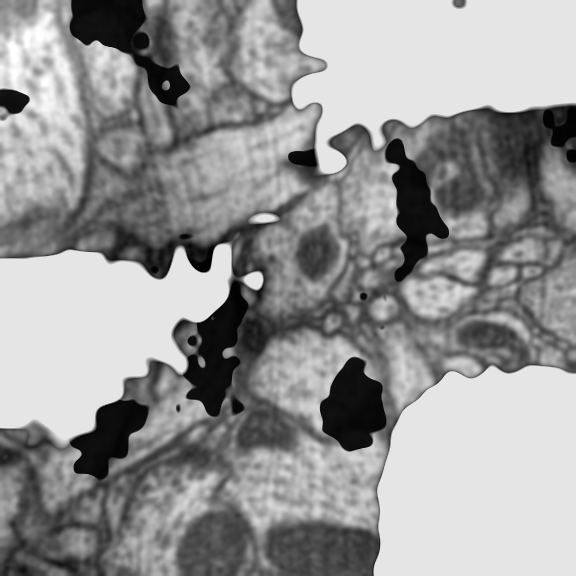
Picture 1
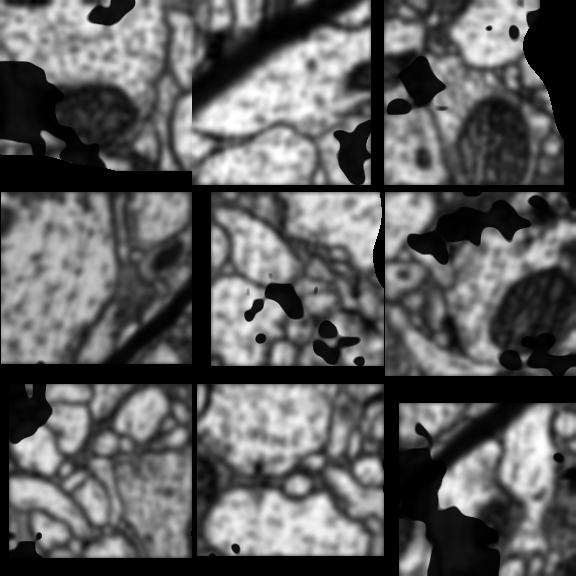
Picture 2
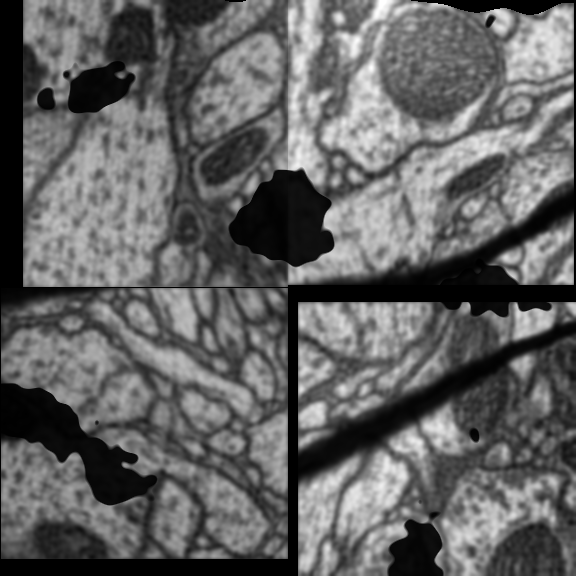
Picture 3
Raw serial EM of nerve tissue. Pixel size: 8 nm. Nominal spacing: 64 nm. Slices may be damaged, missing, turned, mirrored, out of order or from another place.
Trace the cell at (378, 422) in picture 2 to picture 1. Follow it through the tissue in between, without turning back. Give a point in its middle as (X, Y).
(370, 279)

